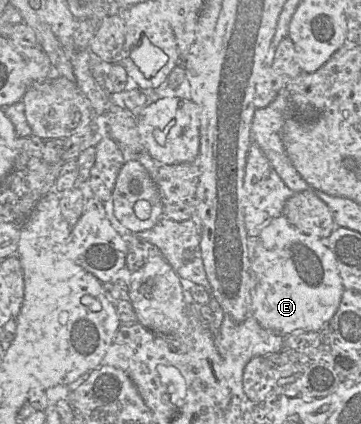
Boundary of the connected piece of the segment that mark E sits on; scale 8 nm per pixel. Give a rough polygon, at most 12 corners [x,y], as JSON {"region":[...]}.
{"region":[[282,214],[248,242],[252,316],[319,332],[344,290],[328,247]]}

